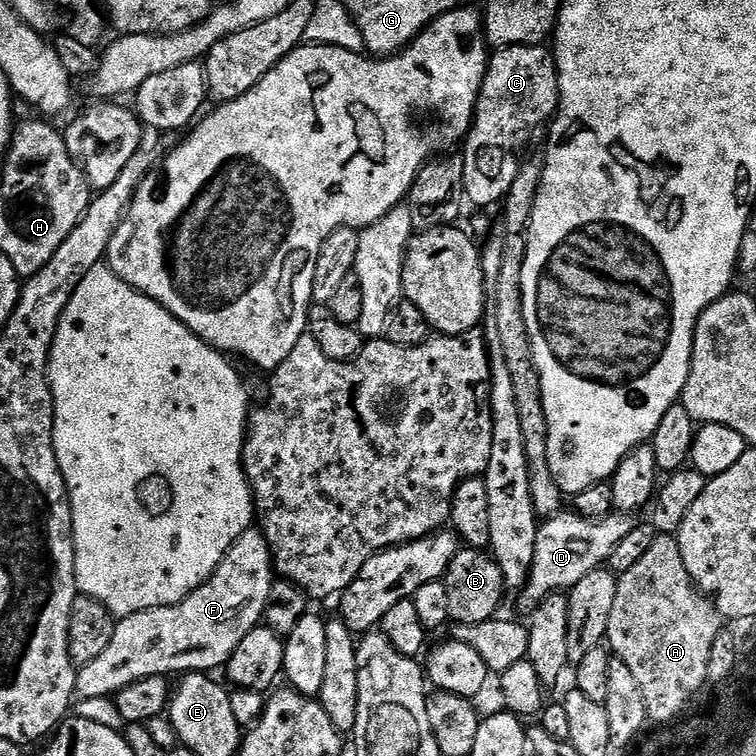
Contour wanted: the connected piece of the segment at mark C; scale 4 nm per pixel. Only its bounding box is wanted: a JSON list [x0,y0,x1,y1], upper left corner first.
[462,44,559,210]

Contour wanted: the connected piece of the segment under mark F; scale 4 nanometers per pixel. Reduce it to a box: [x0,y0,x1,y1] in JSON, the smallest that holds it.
[76,527,274,700]

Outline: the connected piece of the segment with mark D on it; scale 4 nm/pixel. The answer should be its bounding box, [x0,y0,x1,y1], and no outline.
[522,510,633,606]

